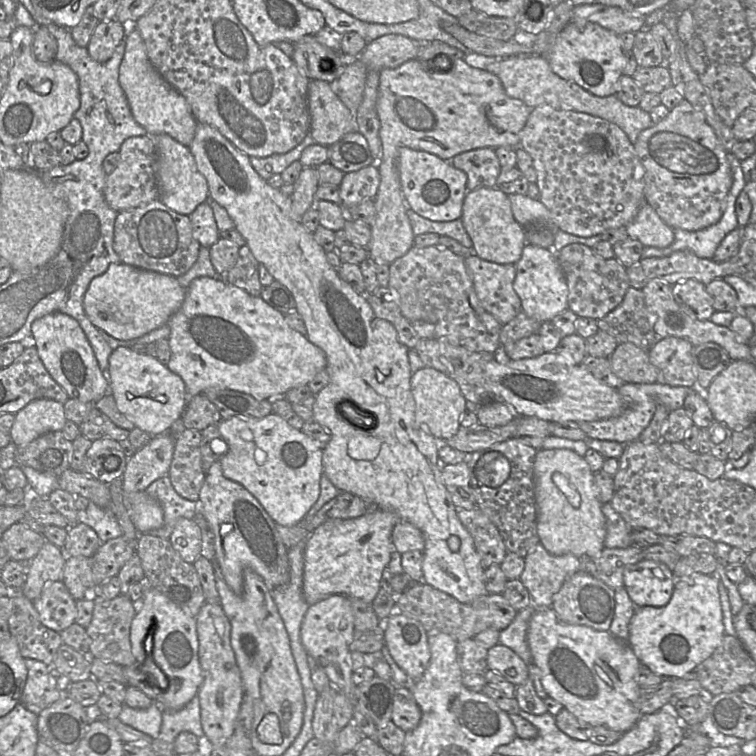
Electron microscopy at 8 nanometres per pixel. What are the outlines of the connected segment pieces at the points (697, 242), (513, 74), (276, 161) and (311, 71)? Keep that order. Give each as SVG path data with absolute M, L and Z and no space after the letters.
M726 152L726 157L731 167L733 183L727 195L725 211L720 220L697 231L672 228L675 239L670 246L665 248L644 246L641 258L664 257L678 250L690 250L700 258L712 259L723 238L738 227L736 226L735 202L745 185L740 160L728 152Z
M514 55L486 65L486 70L499 77L502 82L505 93L514 99L522 101L530 107L548 105L556 110L569 110L590 114L592 116L603 118L616 124L627 135L629 141L634 144L639 134L653 126L648 112L639 106L628 106L624 104L615 94L600 97L593 95L573 81L565 80L558 76L550 67L545 55Z
M309 131L303 141L289 152L264 158L251 156L250 162L256 172L267 181L274 174L282 173L292 162L299 160L302 151L313 144L316 144L316 141L314 141Z
M306 35L293 44L291 59L309 80L331 83L342 73L349 58L318 42L314 35Z

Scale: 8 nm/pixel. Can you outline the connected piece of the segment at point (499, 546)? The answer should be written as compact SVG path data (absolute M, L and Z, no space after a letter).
M477 507L459 508L457 512L462 525L474 540L483 568L493 564L500 565L508 551L496 526Z

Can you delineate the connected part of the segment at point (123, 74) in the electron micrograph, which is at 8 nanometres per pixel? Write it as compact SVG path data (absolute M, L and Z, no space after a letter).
M130 25L130 30L124 41L125 52L119 67L119 84L126 95L134 119L146 129L147 135L156 136L158 134L168 134L181 144L189 147L194 139L198 123L193 116L189 103L185 97L172 87L153 67L147 56L142 37L138 29L133 25Z

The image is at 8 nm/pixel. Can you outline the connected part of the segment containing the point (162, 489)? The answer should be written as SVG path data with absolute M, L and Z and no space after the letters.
M169 476L153 481L145 492L160 503L164 513L163 526L147 532L148 534L169 539L179 518L193 519L196 502L180 496L172 486Z

